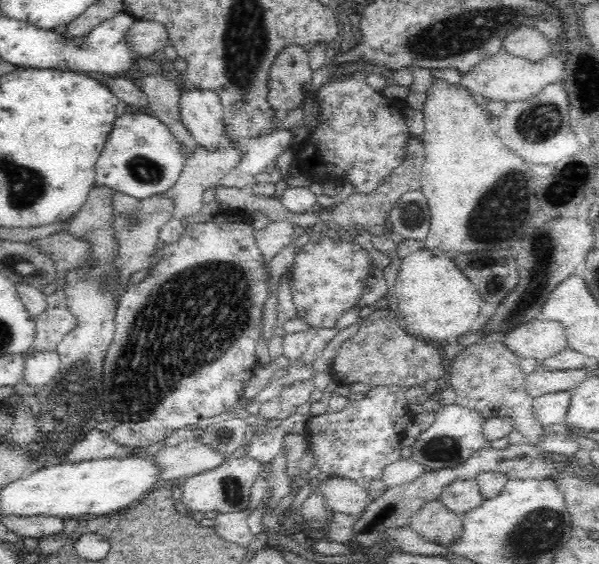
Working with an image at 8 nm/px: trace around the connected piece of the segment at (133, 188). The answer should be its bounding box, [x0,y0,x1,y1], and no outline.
[94,112,185,201]

